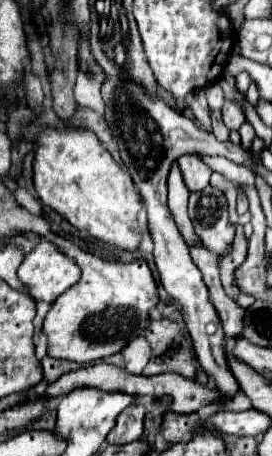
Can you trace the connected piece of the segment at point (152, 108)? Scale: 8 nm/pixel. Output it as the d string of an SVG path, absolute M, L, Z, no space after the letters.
M106 77L102 85L102 97L106 103L106 121L112 131L112 135L118 137L118 149L122 161L132 167L130 175L134 179L134 185L140 191L140 197L144 201L146 213L148 213L148 229L150 237L154 241L154 257L156 267L160 271L160 279L164 289L170 297L174 297L182 305L182 315L186 321L186 329L190 333L196 359L200 361L200 367L204 373L216 383L216 391L224 395L226 399L232 399L234 395L242 393L240 387L236 387L236 379L232 379L232 371L228 367L226 357L226 339L224 331L220 327L220 319L216 319L216 309L212 307L212 301L208 299L208 289L204 287L200 269L194 265L188 245L184 243L184 237L180 235L172 213L166 205L166 177L172 167L172 163L184 155L184 153L206 153L206 155L222 155L234 163L240 165L252 165L248 159L250 155L242 151L242 147L230 143L230 141L218 141L212 133L200 129L194 125L192 119L186 115L176 113L170 109L164 101L152 101L146 97L140 87L128 79L116 79Z

